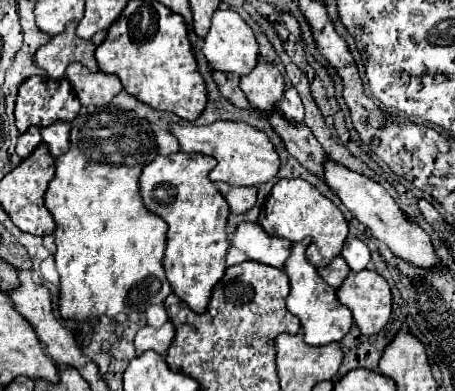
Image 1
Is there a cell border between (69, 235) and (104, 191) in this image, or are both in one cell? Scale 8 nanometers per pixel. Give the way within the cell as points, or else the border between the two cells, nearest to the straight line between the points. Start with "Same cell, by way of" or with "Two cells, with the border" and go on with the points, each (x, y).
Same cell, by way of (80, 236)

